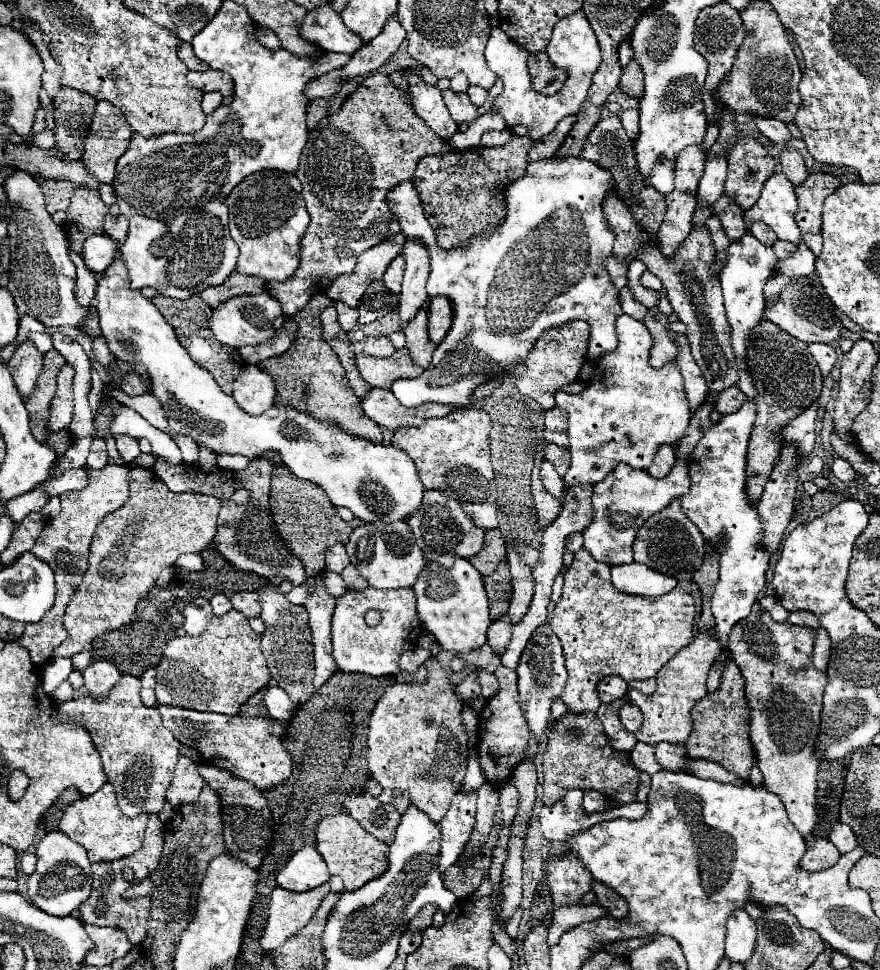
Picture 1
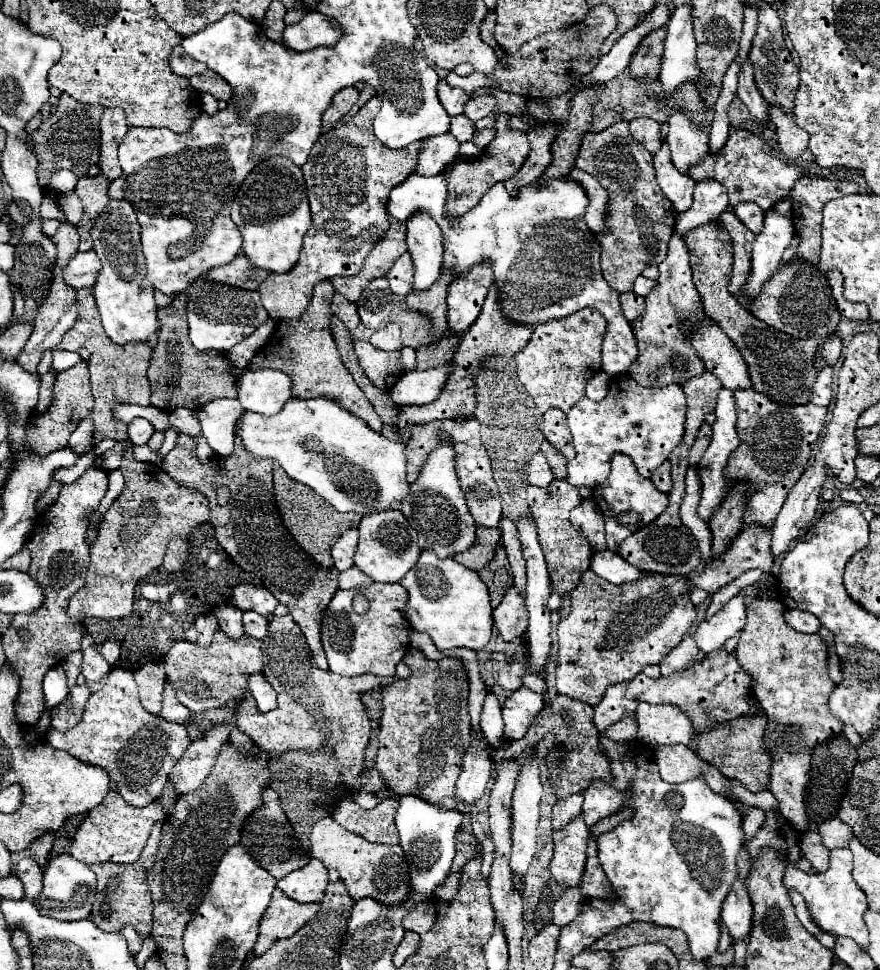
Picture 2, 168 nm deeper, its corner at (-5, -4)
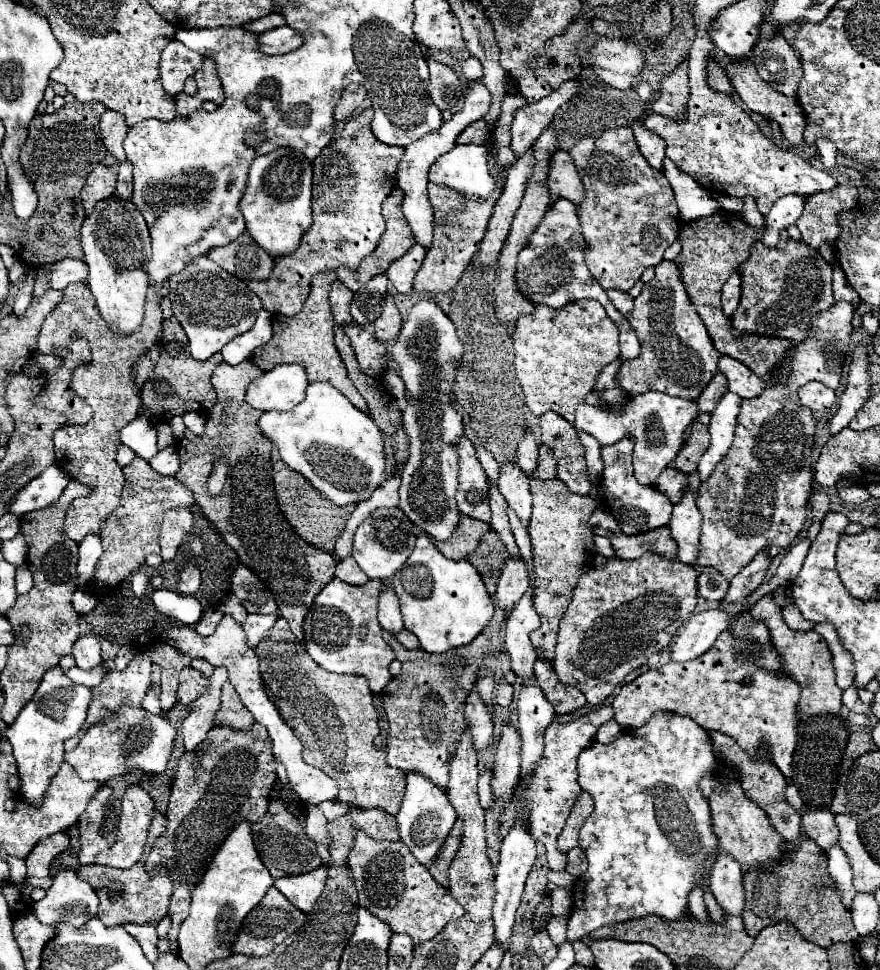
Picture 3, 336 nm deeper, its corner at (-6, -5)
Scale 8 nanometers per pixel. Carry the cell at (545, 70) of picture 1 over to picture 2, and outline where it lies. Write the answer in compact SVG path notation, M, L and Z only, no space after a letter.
M601 4L589 10L589 16L581 22L579 34L573 32L573 28L565 28L565 30L557 30L557 32L549 32L543 36L537 36L535 40L529 40L527 44L523 44L523 48L519 48L519 52L509 54L509 70L495 70L495 74L489 78L481 72L473 72L471 76L463 78L457 76L455 72L447 74L445 80L451 86L459 86L461 90L465 90L467 94L471 94L475 88L481 86L491 86L491 80L495 80L495 84L499 84L499 90L509 92L509 94L519 94L525 98L557 98L563 96L577 80L581 80L583 76L587 76L587 72L591 72L595 68L595 64L599 62L599 52L601 46L605 42L605 38L617 28L617 18L611 12L609 6Z

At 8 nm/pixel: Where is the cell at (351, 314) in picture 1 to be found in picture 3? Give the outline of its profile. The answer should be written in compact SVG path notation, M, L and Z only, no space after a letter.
M334 281L332 291L330 291L330 307L332 307L332 315L338 325L354 323L350 315L350 301L352 301L352 291L344 283Z

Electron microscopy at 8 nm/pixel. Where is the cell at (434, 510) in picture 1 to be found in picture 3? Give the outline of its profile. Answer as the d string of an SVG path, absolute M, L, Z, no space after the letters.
M418 301L410 315L404 319L398 339L388 347L392 361L398 367L398 373L406 385L406 393L410 393L414 403L408 403L402 411L402 429L408 435L408 461L402 469L402 485L400 485L400 509L406 517L416 523L428 537L436 541L448 541L458 527L460 511L456 507L456 489L458 489L458 453L456 445L458 439L464 435L464 425L460 413L452 407L450 395L454 393L454 377L458 365L464 355L464 347L458 339L454 323L448 319L446 313L434 301Z

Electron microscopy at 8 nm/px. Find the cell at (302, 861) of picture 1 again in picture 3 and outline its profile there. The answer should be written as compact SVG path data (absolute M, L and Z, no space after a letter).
M320 865L318 869L304 873L304 875L292 875L282 877L274 881L274 887L294 905L300 907L302 913L310 913L316 899L324 891L326 883L326 867Z

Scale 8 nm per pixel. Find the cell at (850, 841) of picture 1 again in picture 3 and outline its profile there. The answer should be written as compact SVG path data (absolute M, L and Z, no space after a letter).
M828 809L806 811L802 815L802 827L810 839L818 843L820 849L830 849L838 841L838 829L834 825L834 815Z

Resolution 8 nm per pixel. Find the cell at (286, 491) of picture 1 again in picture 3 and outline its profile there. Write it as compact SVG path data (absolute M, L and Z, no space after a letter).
M272 459L272 477L274 477L274 489L276 489L276 499L280 505L280 511L286 515L288 523L292 529L310 545L320 547L324 551L334 551L334 543L340 537L340 533L346 527L346 519L350 517L354 507L338 507L328 501L318 489L312 487L312 483L302 477L296 471L290 471L280 459Z

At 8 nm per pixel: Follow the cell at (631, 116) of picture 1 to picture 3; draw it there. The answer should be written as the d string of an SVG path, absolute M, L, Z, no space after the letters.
M634 123L634 137L638 141L638 147L640 147L640 153L644 155L644 159L648 161L648 165L652 169L658 169L662 171L662 161L664 161L664 151L666 151L666 145L664 145L664 139L658 137L656 133L650 133L648 129L644 129L640 123Z

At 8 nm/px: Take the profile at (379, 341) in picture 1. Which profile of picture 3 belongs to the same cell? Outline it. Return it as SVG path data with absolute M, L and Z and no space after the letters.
M388 295L386 297L386 305L384 305L384 311L382 315L376 319L374 323L374 333L376 333L376 339L384 341L384 343L390 343L396 339L396 335L400 333L400 325L402 325L402 317L400 317L400 311L394 303L394 297Z

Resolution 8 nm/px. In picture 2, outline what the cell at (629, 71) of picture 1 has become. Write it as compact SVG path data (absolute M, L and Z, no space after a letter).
M659 28L657 32L651 32L647 34L647 38L643 38L637 54L633 54L629 64L631 76L647 82L651 82L653 76L657 76L663 56L663 40L665 40L665 28Z

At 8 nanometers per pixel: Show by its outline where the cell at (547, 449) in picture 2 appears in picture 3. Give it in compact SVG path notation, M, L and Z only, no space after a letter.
M546 445L538 447L538 467L536 473L532 473L536 479L552 479L556 477L556 461L552 457L552 451Z

